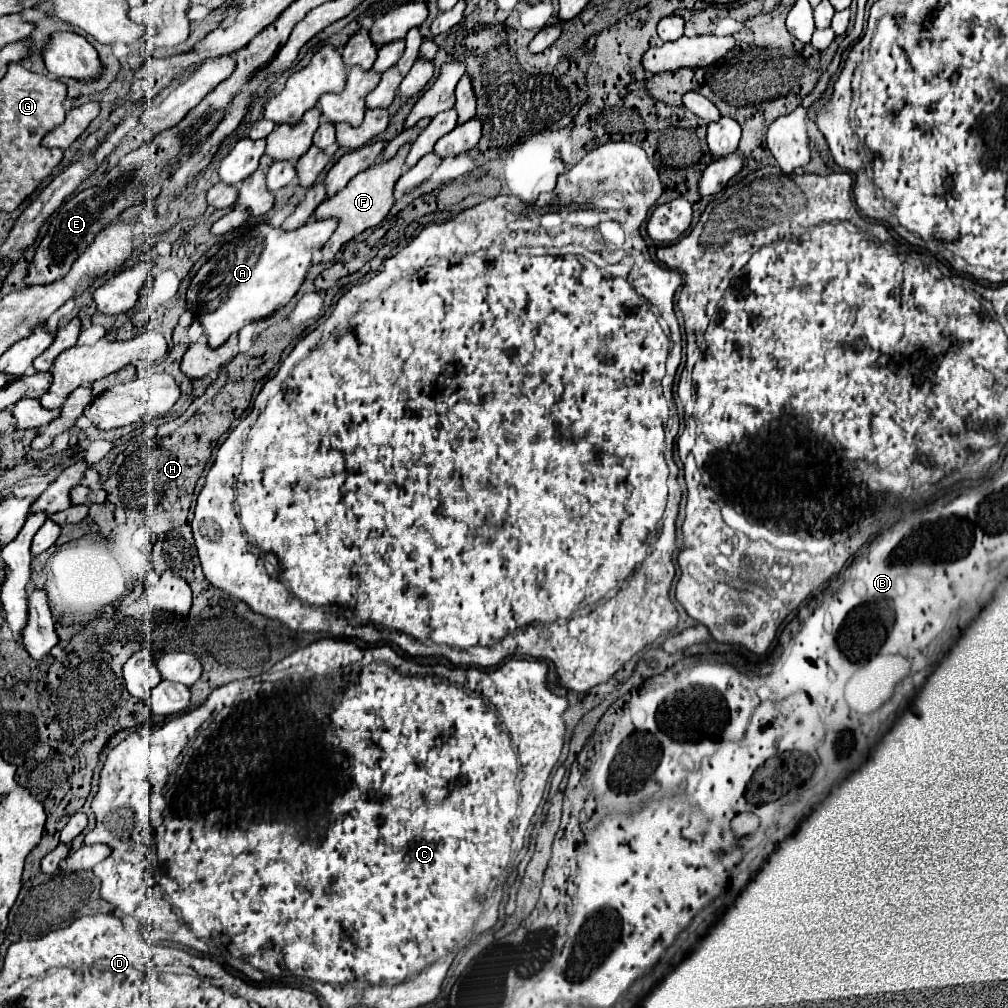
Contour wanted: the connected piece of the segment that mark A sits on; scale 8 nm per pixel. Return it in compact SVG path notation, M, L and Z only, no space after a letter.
M338 217L310 219L294 231L284 231L280 227L272 227L270 223L262 221L250 231L246 231L244 235L238 235L232 241L224 243L218 249L218 253L200 267L200 271L194 275L186 293L188 309L194 311L194 319L198 319L204 325L204 331L208 335L208 345L212 349L220 347L230 337L230 333L240 331L244 325L252 321L266 319L276 309L284 307L296 295L296 291L300 289L306 277L306 271L312 265L312 251L320 249L330 239L336 225L338 225Z

